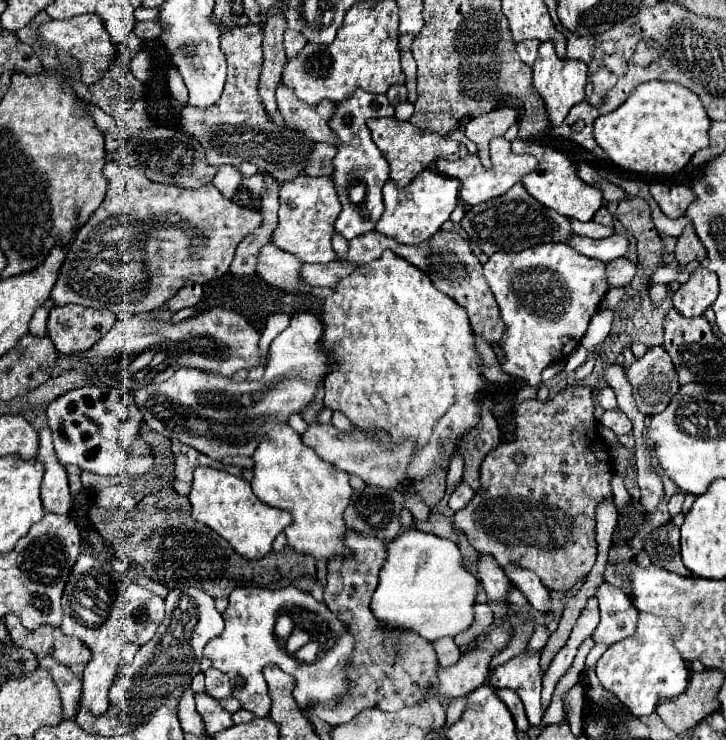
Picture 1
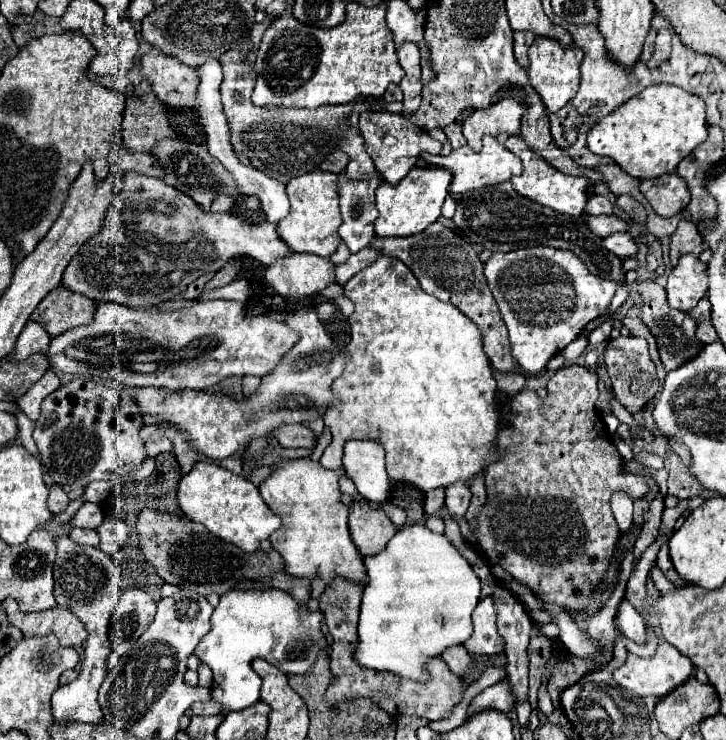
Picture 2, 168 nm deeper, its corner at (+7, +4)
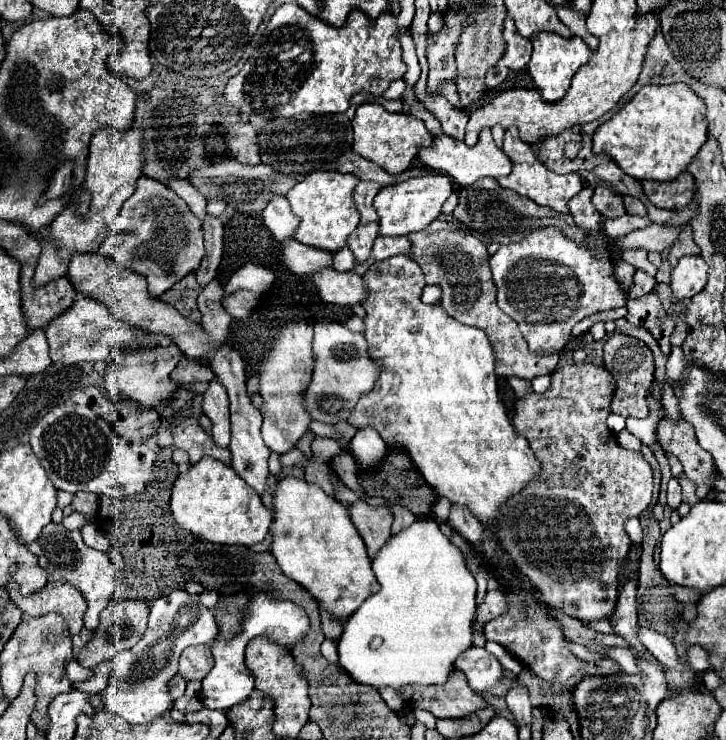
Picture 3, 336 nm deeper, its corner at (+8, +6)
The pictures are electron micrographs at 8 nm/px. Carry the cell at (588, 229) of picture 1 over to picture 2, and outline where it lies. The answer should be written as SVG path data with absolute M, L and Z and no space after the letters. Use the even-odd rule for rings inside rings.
M587 215L585 217L585 223L589 225L591 231L595 231L599 237L609 237L611 233L617 233L617 231L629 231L629 223L619 219L617 215L603 215L603 217L593 217L593 215Z

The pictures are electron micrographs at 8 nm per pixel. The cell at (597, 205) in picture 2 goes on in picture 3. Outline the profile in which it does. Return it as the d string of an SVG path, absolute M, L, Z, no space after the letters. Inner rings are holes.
M600 185L594 189L594 195L592 195L592 203L596 207L596 211L604 217L604 219L614 219L614 217L620 217L626 213L624 209L624 203L622 203L622 197L616 195L612 189Z

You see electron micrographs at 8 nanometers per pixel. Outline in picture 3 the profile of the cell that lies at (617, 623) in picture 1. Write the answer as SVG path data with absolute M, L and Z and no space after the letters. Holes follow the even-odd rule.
M640 627L638 629L638 639L646 647L646 651L650 651L662 665L674 667L674 665L680 663L680 657L676 655L676 649L674 649L674 645L670 643L670 639L666 635Z

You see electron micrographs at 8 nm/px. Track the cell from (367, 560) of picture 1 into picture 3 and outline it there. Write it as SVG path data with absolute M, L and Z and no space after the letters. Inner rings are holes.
M454 669L446 683L434 687L406 685L396 689L406 703L406 709L424 709L438 719L460 719L484 705L484 697L470 689L462 671Z

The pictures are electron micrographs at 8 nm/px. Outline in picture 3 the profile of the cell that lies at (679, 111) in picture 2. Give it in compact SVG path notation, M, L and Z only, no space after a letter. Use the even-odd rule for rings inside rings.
M684 83L642 87L610 121L602 123L592 137L592 151L610 155L618 167L638 179L670 181L686 171L690 159L708 137L704 101Z

